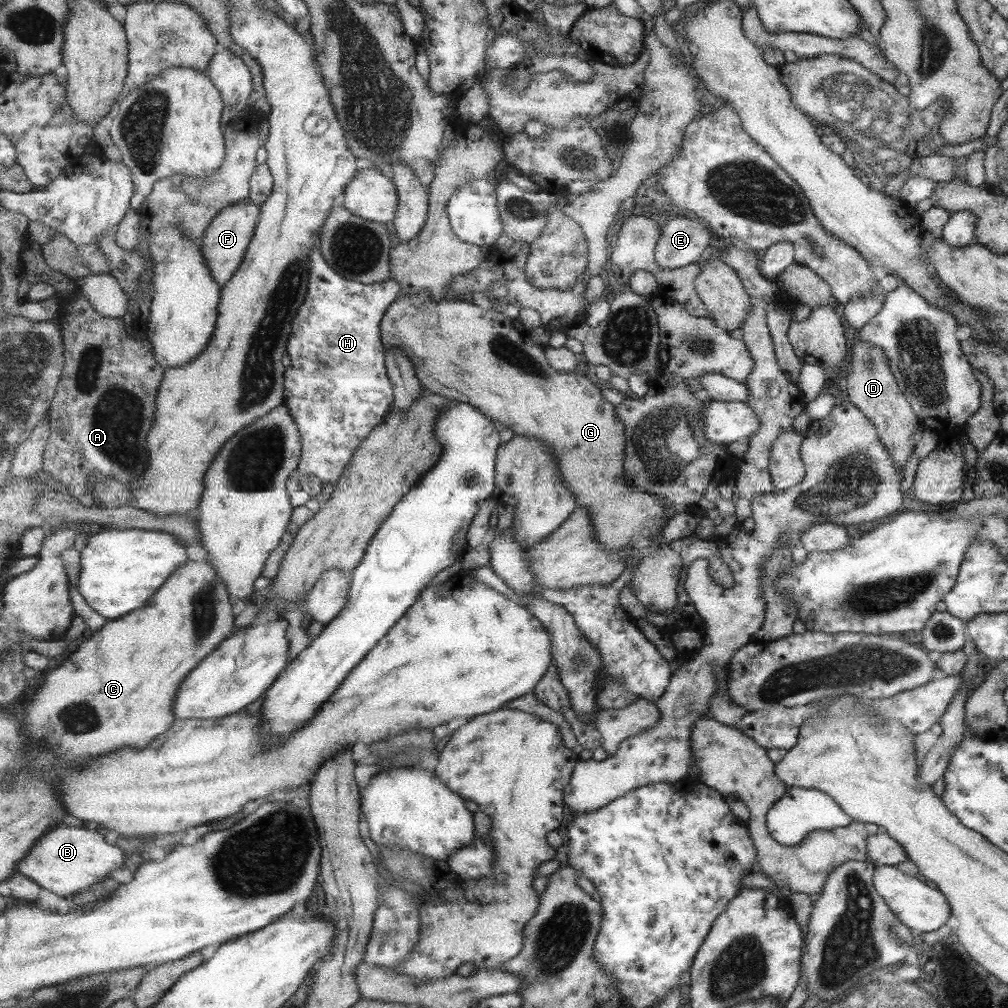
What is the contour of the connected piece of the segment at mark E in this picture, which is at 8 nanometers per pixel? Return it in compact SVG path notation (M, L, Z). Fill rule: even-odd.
M673 213L670 220L660 228L660 237L654 248L654 261L659 268L681 269L695 263L707 244L709 232L705 230L705 224L701 226L696 220L687 220L680 213Z

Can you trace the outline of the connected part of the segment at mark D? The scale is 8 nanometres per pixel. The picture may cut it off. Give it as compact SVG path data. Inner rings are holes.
M858 340L853 345L851 360L848 363L849 367L844 381L845 388L848 390L849 402L858 407L865 417L873 423L878 438L890 453L890 459L894 466L903 468L911 456L913 442L920 436L915 436L915 432L913 432L917 426L916 414L910 403L906 401L898 383L895 382L894 375L890 373L886 356L878 346Z

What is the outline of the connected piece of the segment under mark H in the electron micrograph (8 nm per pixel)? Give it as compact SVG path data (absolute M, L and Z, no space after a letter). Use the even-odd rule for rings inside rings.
M319 245L314 246L307 298L294 319L295 334L291 336L287 349L291 364L286 370L284 402L298 422L303 437L302 461L296 476L312 474L324 483L335 484L354 460L358 448L393 411L394 384L386 367L387 350L381 340L381 323L400 292L402 286L393 278L370 285L343 278L325 260Z

